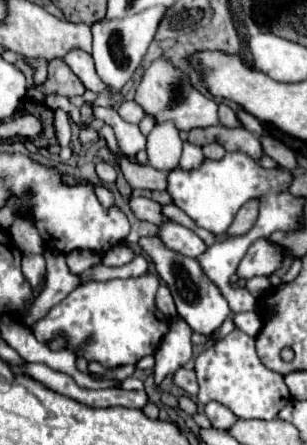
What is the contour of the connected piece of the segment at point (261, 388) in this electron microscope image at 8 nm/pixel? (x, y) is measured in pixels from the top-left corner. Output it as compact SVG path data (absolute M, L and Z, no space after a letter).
M239 329L205 349L195 359L195 373L199 379L199 403L217 401L229 407L241 419L275 419L291 399L283 375L267 369L259 361L255 353L255 339Z

